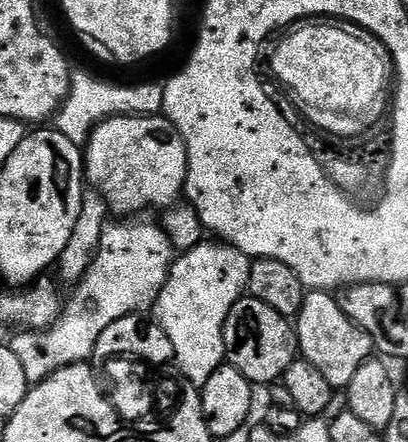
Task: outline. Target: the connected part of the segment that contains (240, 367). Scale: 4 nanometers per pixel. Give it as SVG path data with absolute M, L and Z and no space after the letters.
M244 297L233 305L223 326L226 362L235 367L252 385L282 380L285 369L297 358L297 336L292 324L281 313L261 301Z

